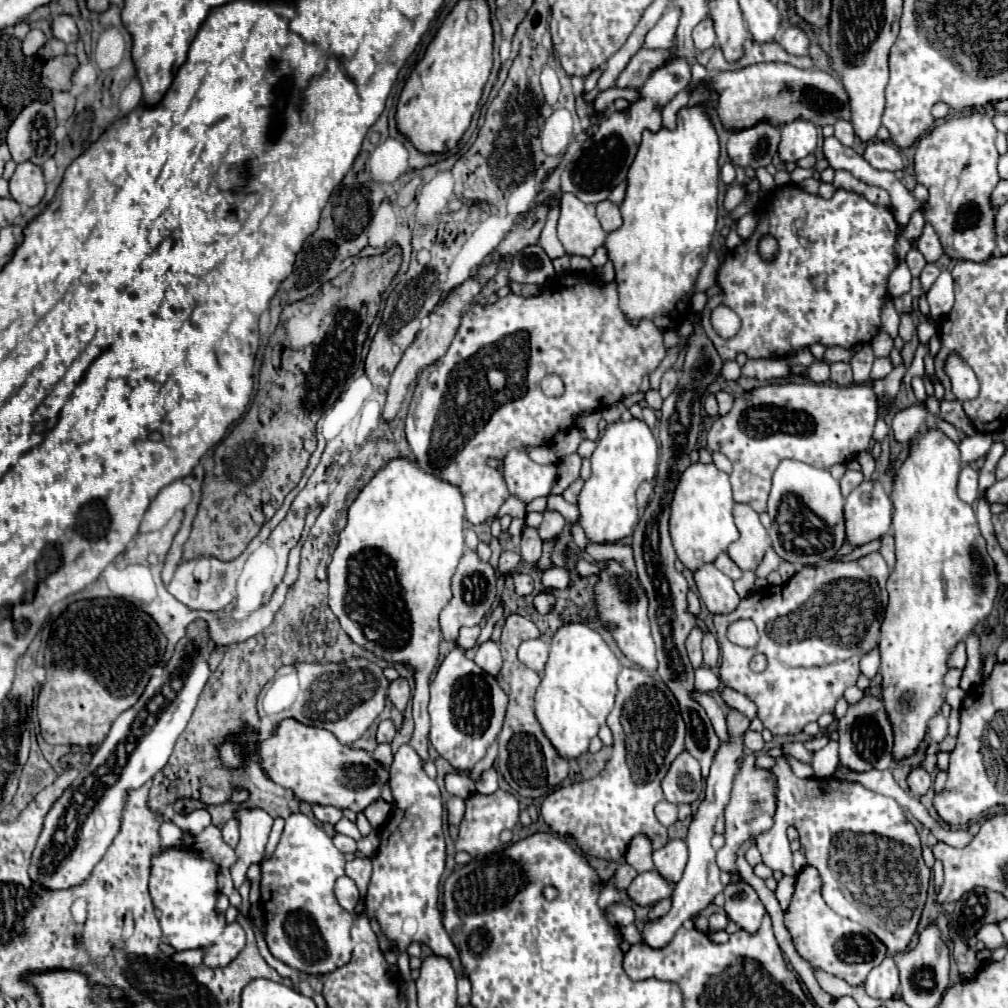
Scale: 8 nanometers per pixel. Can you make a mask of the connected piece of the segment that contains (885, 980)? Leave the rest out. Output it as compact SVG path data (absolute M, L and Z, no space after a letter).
M886 957L878 967L874 967L868 973L868 979L864 981L864 987L870 997L876 999L890 999L898 993L900 981L898 981L898 969L894 963L894 957Z

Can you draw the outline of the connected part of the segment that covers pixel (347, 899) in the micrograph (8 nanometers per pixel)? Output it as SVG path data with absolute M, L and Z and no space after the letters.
M348 875L338 877L338 881L336 881L336 885L334 885L334 895L336 895L338 903L340 903L346 911L354 911L358 899L360 899L358 887L356 887L356 883L354 883Z

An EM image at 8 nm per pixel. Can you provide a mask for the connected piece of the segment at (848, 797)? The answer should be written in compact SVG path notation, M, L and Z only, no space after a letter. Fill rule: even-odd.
M778 757L772 769L778 781L778 807L774 815L774 827L756 837L756 847L762 853L762 863L772 871L782 871L784 875L794 875L792 851L786 837L786 827L794 825L802 839L802 849L806 853L808 865L816 867L822 875L824 887L822 897L828 907L848 919L854 919L868 927L888 949L890 955L902 953L912 941L918 921L926 903L930 869L922 859L922 847L916 827L906 819L904 809L890 797L874 793L860 783L832 779L798 779L788 763Z

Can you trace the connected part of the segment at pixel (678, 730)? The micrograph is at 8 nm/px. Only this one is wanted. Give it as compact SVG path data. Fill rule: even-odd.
M624 667L618 677L618 695L616 695L616 705L610 713L610 723L616 727L612 729L614 733L614 747L612 747L612 757L606 763L606 769L598 773L592 781L582 781L576 783L574 789L558 787L552 791L544 803L542 803L542 817L550 825L550 829L562 837L572 837L578 847L596 859L606 859L606 861L620 861L624 859L626 847L634 835L646 835L652 841L652 847L664 847L668 839L668 831L664 825L654 815L656 803L664 799L662 793L662 779L666 771L670 769L672 761L676 755L684 751L684 735L686 735L686 725L680 715L678 701L674 699L672 691L658 679L656 675L648 675L646 671L638 667Z

